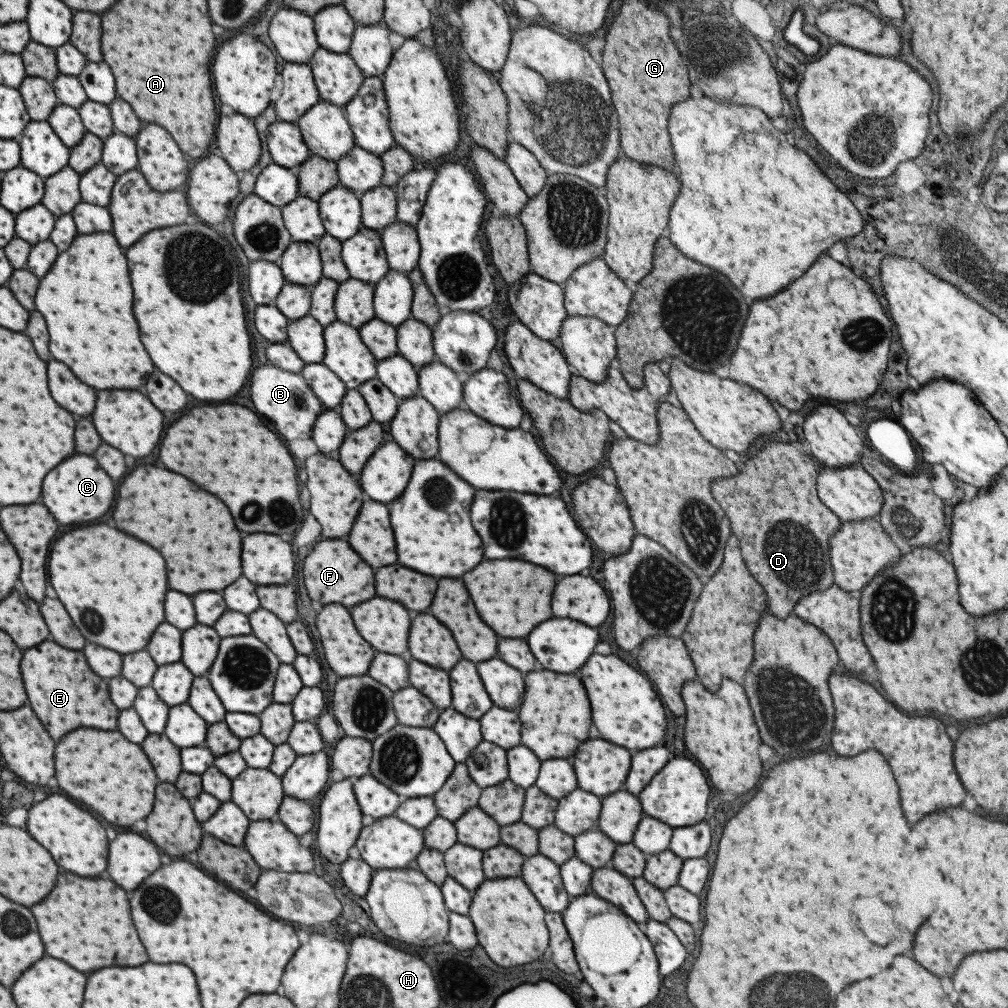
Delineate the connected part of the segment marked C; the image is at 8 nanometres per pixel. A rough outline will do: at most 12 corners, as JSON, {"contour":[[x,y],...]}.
{"contour":[[71,456],[41,484],[59,524],[103,516],[115,486],[91,456]]}

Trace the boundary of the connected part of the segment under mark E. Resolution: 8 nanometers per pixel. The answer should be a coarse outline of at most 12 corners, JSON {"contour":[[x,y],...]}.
{"contour":[[41,642],[19,670],[51,738],[115,730],[118,708],[81,652]]}

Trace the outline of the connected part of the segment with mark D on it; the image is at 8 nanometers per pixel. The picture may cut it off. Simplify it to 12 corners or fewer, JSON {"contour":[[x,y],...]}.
{"contour":[[766,441],[711,482],[769,613],[833,585],[816,463]]}

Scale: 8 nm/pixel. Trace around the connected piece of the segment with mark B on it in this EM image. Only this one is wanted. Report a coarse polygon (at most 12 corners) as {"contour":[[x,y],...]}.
{"contour":[[251,374],[255,412],[285,440],[309,438],[323,410],[301,375]]}

